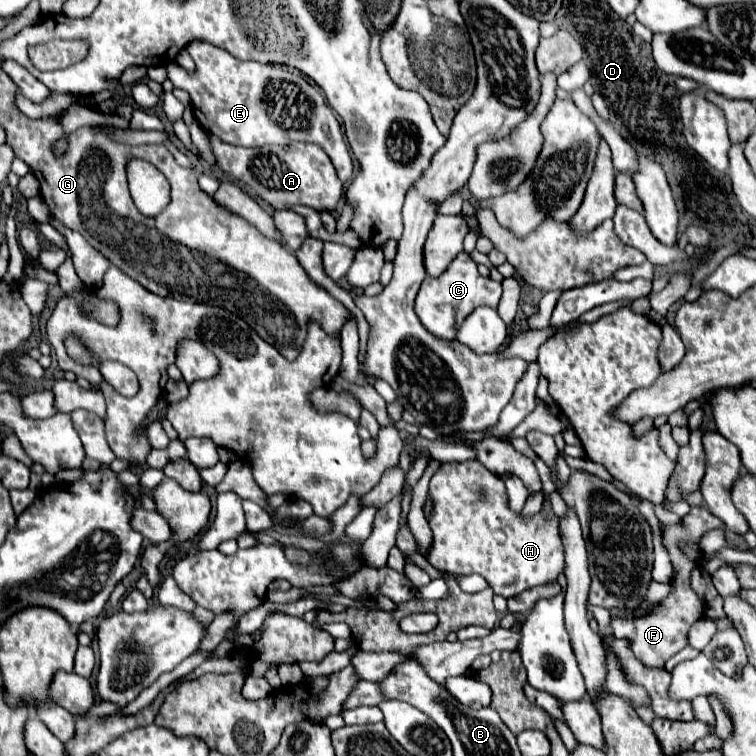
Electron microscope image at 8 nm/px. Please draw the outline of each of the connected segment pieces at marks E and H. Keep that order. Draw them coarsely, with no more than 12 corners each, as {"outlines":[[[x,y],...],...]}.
{"outlines":[[[191,42],[189,92],[207,132],[245,148],[313,142],[341,182],[353,160],[297,68]],[[479,460],[431,478],[431,566],[511,598],[565,574],[559,518]]]}

